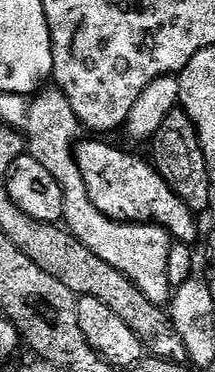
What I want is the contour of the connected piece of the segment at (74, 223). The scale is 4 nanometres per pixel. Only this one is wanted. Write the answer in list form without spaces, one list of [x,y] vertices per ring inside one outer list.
[[[57,88],[40,89],[30,99],[25,123],[25,150],[41,168],[46,168],[49,176],[57,180],[63,197],[63,217],[66,229],[93,256],[101,256],[105,264],[117,268],[153,304],[166,307],[170,303],[173,288],[169,284],[169,248],[173,240],[159,226],[149,226],[142,222],[111,222],[104,214],[93,208],[89,192],[75,163],[75,143],[80,141],[81,127],[67,97]]]

